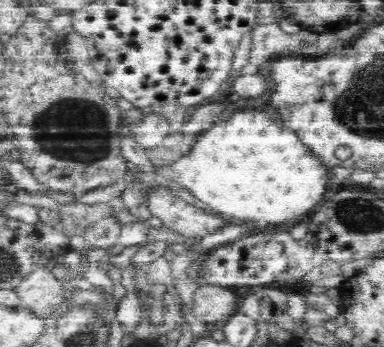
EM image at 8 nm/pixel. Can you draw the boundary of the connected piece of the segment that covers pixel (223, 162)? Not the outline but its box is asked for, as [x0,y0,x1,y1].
[139,109,333,227]

